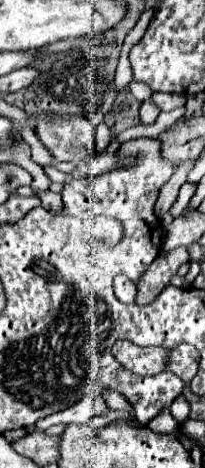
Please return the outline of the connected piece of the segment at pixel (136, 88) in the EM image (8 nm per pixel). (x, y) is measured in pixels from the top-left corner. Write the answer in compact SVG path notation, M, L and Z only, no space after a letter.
M131 81L129 83L129 91L139 99L139 101L147 101L151 99L153 91L149 91L149 87L145 87L145 83L137 83L137 81Z

